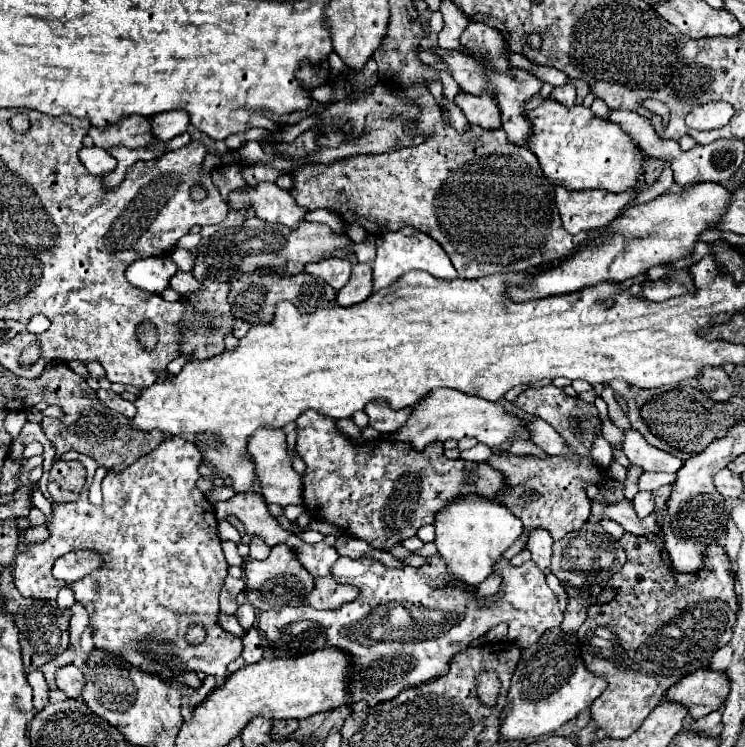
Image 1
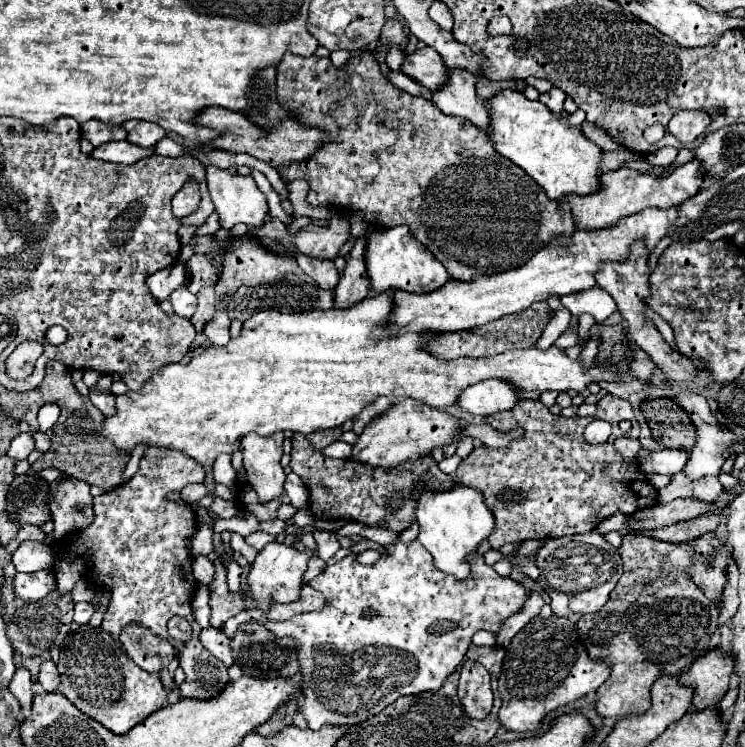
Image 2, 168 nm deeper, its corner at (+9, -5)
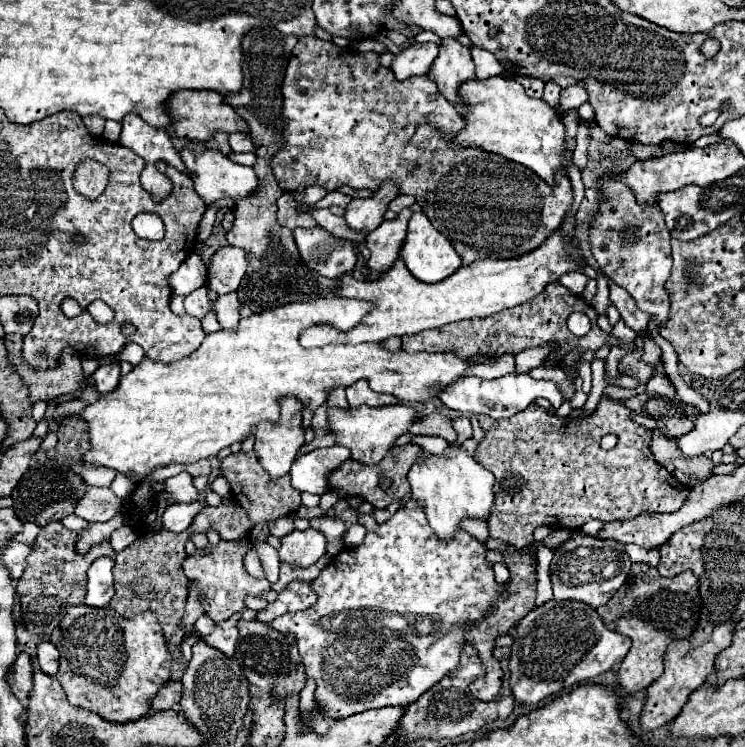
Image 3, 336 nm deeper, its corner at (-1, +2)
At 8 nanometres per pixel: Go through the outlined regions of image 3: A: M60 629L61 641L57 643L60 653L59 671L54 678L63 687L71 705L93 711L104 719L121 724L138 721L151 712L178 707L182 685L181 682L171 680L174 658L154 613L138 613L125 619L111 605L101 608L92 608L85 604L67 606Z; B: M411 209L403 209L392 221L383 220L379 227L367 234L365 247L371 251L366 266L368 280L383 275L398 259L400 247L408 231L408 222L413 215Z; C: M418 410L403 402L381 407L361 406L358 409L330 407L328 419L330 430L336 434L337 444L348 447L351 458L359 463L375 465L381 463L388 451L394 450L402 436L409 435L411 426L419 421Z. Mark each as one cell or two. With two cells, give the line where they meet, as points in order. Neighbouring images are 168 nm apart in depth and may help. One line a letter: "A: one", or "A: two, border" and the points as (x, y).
A: two, border (170, 680), (152, 698), (150, 705), (152, 711)
B: one
C: one

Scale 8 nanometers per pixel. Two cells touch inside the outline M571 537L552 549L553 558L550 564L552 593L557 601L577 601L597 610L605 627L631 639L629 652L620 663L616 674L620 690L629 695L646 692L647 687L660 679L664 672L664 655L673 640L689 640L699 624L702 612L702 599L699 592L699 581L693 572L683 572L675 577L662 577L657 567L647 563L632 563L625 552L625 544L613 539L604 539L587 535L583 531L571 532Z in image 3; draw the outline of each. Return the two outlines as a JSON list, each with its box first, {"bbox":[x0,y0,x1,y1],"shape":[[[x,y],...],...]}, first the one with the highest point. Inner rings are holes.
[{"bbox":[550,531,631,610],"shape":[[[583,531],[571,532],[571,537],[552,549],[553,558],[550,564],[552,593],[557,601],[577,601],[597,610],[608,603],[619,587],[626,583],[631,559],[625,552],[625,544],[613,539],[604,539],[587,535]]]},{"bbox":[597,563,702,695],"shape":[[[632,563],[631,570],[619,590],[608,603],[597,608],[605,627],[631,639],[629,652],[620,663],[616,674],[620,690],[629,695],[646,692],[647,687],[660,679],[664,672],[664,655],[673,640],[689,640],[699,624],[702,599],[699,581],[693,572],[675,577],[662,577],[657,567],[647,563]]]}]

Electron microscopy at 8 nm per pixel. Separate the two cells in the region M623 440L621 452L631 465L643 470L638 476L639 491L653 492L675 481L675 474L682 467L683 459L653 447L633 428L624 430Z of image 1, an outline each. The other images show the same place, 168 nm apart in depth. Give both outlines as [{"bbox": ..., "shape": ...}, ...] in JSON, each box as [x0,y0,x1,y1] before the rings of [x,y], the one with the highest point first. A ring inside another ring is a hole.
[{"bbox":[621,428,683,474],"shape":[[[633,428],[624,430],[623,440],[621,452],[640,470],[676,474],[682,467],[683,459],[653,447]]]},{"bbox":[638,471,675,492],"shape":[[[643,471],[638,476],[639,491],[653,492],[664,485],[671,485],[675,481],[675,474],[666,474],[664,472],[647,472]]]}]

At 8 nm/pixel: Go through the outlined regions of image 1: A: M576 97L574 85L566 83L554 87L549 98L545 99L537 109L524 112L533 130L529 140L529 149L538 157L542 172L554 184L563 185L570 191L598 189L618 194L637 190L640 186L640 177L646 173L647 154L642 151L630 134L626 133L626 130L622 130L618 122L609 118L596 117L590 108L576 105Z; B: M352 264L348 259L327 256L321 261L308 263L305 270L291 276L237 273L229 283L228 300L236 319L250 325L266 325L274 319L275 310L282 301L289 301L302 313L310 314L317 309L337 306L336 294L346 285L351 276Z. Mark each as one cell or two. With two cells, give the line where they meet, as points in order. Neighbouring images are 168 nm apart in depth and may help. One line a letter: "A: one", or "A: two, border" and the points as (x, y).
A: two, border (549, 98), (552, 97), (565, 106), (575, 104)
B: two, border (305, 270), (329, 284), (336, 291)

